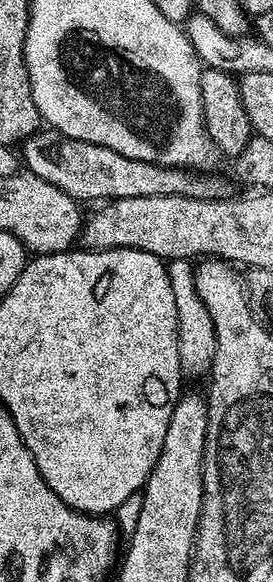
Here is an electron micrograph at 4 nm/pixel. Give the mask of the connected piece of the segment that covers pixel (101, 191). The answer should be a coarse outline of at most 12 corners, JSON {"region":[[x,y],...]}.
{"region":[[49,127],[21,142],[33,174],[79,203],[232,193],[209,172],[128,159]]}

